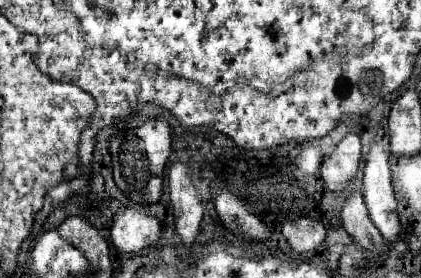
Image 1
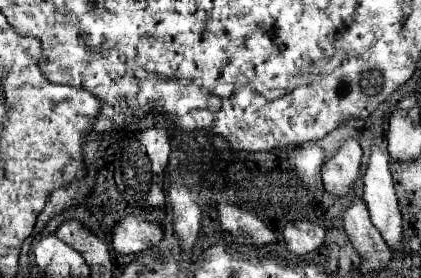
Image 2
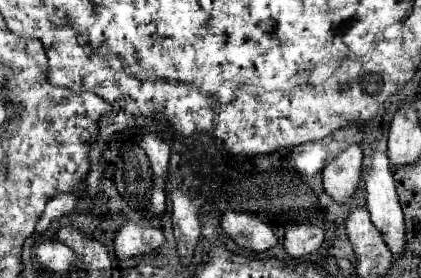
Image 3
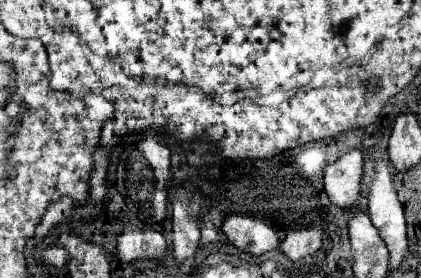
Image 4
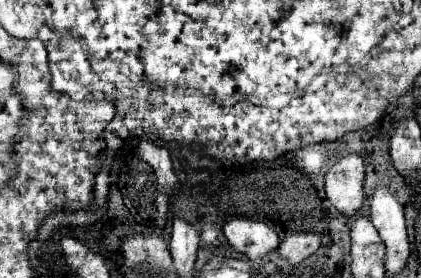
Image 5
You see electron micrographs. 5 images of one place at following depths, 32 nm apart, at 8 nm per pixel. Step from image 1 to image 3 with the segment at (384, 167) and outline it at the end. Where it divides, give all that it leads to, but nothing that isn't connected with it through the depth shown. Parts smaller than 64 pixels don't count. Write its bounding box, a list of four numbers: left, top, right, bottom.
[366,152,404,260]

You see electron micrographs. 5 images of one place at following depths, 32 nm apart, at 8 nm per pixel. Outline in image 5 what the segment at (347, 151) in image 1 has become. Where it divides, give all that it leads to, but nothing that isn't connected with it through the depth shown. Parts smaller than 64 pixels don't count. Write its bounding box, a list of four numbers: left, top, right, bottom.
[326,154,364,216]

